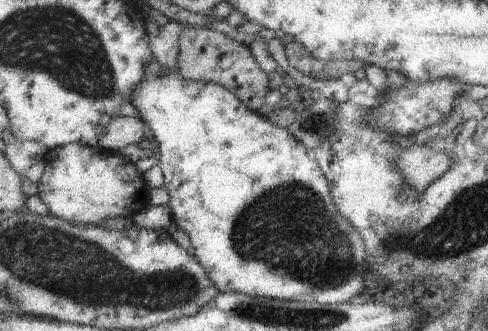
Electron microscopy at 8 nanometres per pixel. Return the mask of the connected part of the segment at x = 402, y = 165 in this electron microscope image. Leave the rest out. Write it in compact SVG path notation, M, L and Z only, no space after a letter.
M421 144L399 152L399 172L403 172L403 176L407 176L407 184L411 184L411 188L419 188L419 192L427 191L435 180L447 174L452 163L447 152L437 152Z

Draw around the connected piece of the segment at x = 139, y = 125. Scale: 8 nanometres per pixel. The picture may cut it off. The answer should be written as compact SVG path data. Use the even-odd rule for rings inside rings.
M119 116L110 120L106 133L99 138L100 148L119 152L128 146L143 142L147 136L147 124L138 116Z

